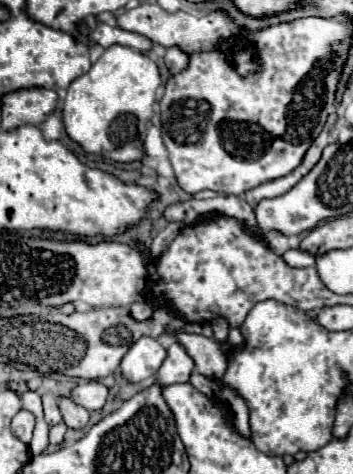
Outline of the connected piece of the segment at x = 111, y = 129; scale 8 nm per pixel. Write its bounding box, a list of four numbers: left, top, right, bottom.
[64,44,162,162]

